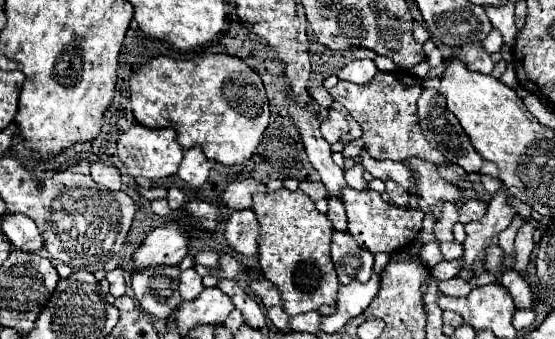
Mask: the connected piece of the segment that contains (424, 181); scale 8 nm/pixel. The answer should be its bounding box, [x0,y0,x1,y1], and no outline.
[407,158,461,204]

